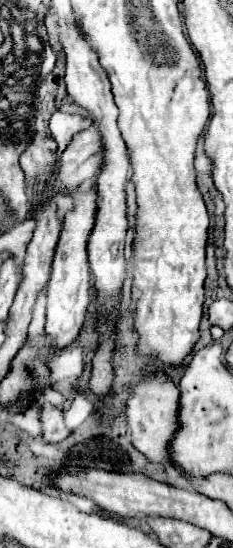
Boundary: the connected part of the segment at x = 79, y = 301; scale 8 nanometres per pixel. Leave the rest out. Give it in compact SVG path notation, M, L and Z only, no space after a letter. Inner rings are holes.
M94 187L88 193L74 189L70 195L74 197L74 211L64 219L64 229L60 233L56 257L52 263L52 275L46 287L46 335L52 339L54 351L62 351L64 347L70 347L78 341L90 305L90 267L86 243L94 227L96 191Z

